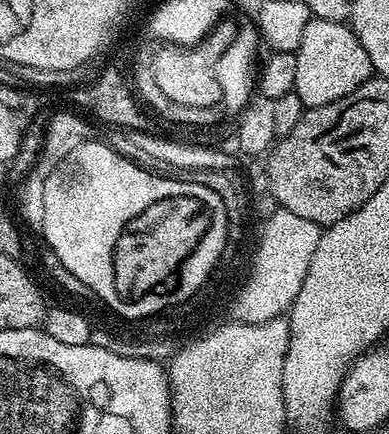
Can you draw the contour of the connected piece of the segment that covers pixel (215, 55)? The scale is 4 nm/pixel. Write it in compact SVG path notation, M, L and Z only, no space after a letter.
M226 16L212 25L205 36L194 45L166 44L162 46L163 50L152 54L156 84L160 84L164 96L168 96L168 100L176 100L176 104L192 104L192 108L219 105L222 96L216 74L217 64L233 44L238 30L239 23Z

